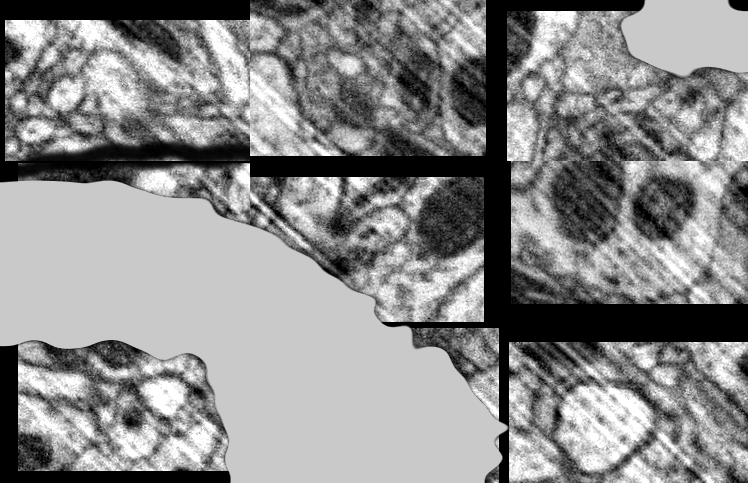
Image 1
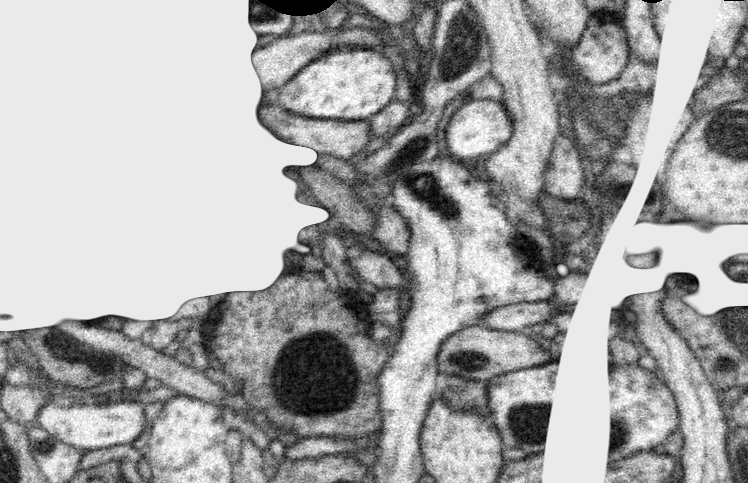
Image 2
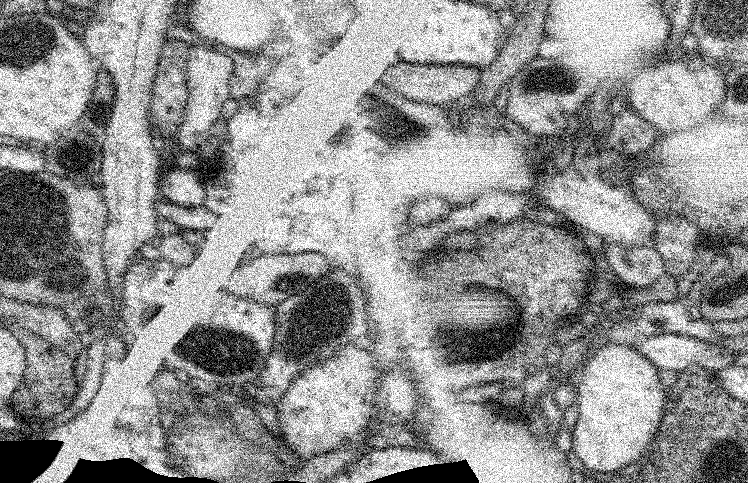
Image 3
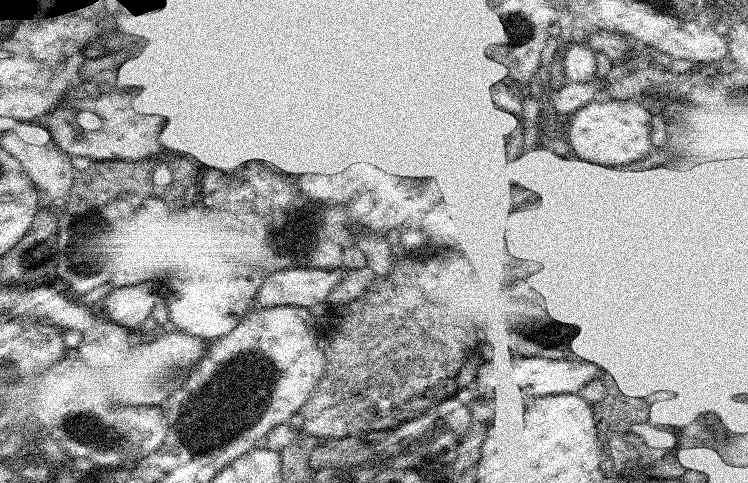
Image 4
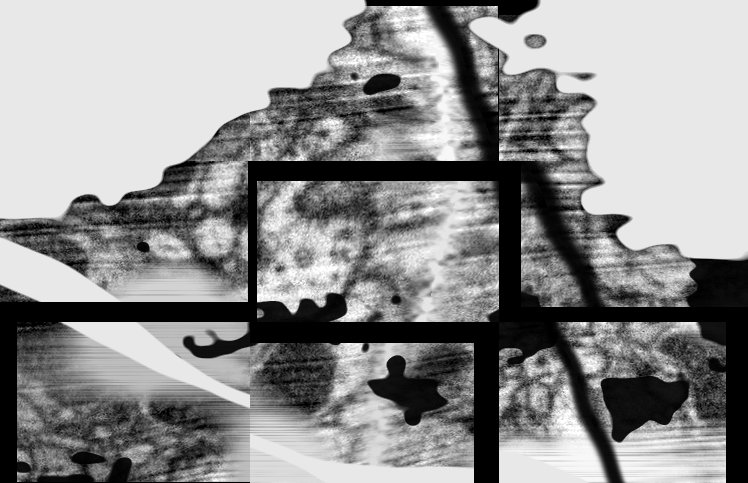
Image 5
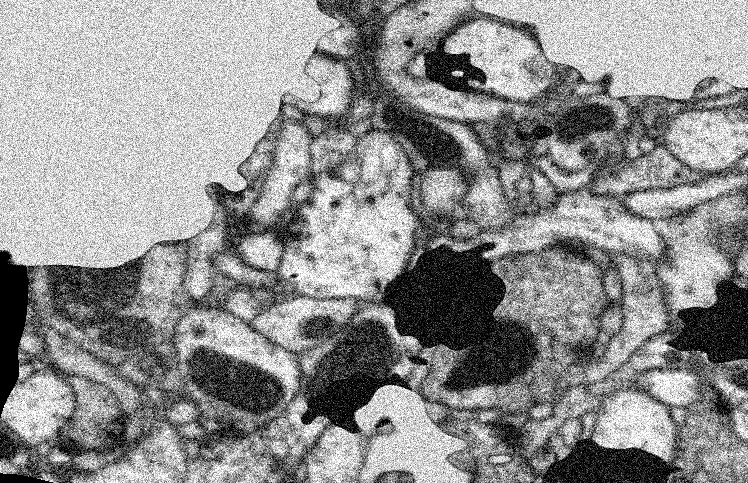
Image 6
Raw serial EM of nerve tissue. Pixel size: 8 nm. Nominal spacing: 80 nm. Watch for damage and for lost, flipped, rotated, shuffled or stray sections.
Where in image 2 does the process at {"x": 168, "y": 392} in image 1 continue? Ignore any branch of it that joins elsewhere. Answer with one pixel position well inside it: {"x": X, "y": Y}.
{"x": 574, "y": 287}

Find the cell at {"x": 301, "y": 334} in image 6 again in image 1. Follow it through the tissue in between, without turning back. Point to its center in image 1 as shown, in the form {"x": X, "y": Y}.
{"x": 179, "y": 463}

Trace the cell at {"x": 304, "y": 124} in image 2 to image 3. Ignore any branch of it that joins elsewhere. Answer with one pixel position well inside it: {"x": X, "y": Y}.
{"x": 439, "y": 85}

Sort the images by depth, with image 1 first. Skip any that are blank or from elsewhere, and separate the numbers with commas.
1, 4, 5, 6, 3, 2

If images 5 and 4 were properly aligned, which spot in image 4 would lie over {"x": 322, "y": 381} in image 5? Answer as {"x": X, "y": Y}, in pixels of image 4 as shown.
{"x": 264, "y": 398}

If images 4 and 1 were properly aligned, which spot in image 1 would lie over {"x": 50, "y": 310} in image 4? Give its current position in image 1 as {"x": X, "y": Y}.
{"x": 85, "y": 392}

